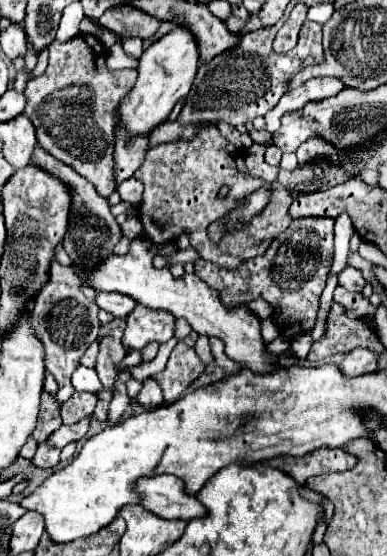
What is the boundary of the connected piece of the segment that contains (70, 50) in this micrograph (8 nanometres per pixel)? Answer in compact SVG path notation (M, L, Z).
M78 33L74 39L66 42L55 39L50 45L50 61L46 71L30 79L24 91L26 95L24 115L28 115L28 119L36 127L38 145L46 153L50 153L52 157L70 165L76 173L86 177L96 187L98 195L102 195L104 199L108 199L116 191L116 179L112 175L112 167L114 167L112 153L114 153L114 131L118 125L118 105L132 91L132 85L136 83L138 77L136 69L108 71L104 65L106 57L108 57L108 49L94 35Z

